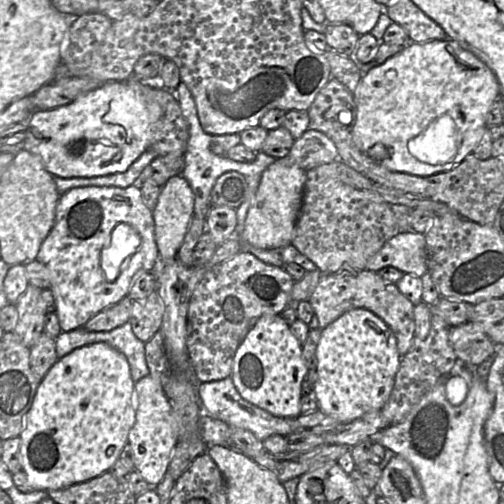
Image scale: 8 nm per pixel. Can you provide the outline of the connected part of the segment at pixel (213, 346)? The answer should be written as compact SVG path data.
M240 251L231 258L225 260L224 262L221 262L220 264L216 265L211 270L205 273L204 277L202 278L202 280L199 282L199 284L196 286L196 288L192 293L187 314L186 344L191 364L193 366L193 369L199 382L205 383L231 377L235 352L240 343L242 342L242 340L244 339L244 337L255 325L257 320L264 315L277 315L277 314L280 315L285 308L293 306L294 302L291 298L291 291L294 283L295 280L284 270L284 268L265 264L259 259L257 259L251 253L243 251Z

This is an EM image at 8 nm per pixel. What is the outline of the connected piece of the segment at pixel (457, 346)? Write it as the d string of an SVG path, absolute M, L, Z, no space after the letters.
M473 322L451 327L449 342L458 358L469 367L477 367L486 359L493 357L498 346Z

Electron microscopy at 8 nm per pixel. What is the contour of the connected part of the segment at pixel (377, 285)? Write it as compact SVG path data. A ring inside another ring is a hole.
M361 270L345 273L323 273L309 298L322 330L347 311L355 308L368 309L380 317L396 337L399 354L404 356L415 337L414 306L396 287L385 281L377 272Z

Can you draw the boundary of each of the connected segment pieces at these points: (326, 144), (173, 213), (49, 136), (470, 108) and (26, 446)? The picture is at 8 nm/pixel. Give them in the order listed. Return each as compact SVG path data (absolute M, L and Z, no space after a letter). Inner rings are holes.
M308 129L294 141L289 154L282 159L290 160L307 172L317 166L337 160L338 150L327 135Z
M182 176L170 178L161 188L152 210L160 261L175 260L194 214L194 194Z
M130 78L125 81L104 83L101 87L79 96L76 100L74 100L72 103L70 103L68 105L61 106L61 107L54 108L54 109L49 109L49 110L35 111L27 121L28 133L27 133L27 138L25 139L25 141L23 141L23 143L25 145L24 150L27 150L27 151L39 156L42 159L47 171L51 175L57 176L60 178L93 178L93 177L106 176L106 175L125 172L139 158L139 156L141 156L150 147L150 145L152 143L152 123L150 120L150 113L149 113L149 111L145 105L145 102L144 102L144 95L141 92L141 85L157 85L157 84L145 84L144 82L140 82L140 80L136 80L135 78Z
M447 39L425 43L409 42L399 53L364 73L353 92L353 97L357 106L357 116L351 133L359 150L387 170L415 176L431 176L452 170L460 165L468 155L473 154L487 128L486 121L491 106L500 99L500 85L494 72L455 40Z
M98 342L77 348L64 357L58 359L41 380L32 406L28 413L24 416L24 428L19 435L21 439L20 462L22 471L26 473L28 484L33 491L62 489L76 483L88 481L107 472L116 460L118 460L121 451L128 443L128 433L135 423L135 415L135 382L131 377L127 358L119 350L107 343Z

